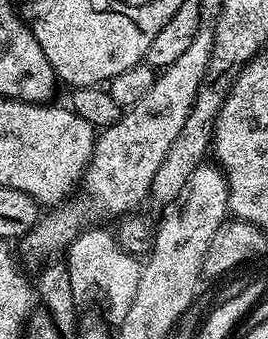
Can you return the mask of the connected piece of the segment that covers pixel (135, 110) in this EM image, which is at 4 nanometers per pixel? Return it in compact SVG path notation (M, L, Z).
M201 29L194 41L190 41L190 49L186 49L186 53L182 53L174 65L163 68L157 74L154 85L150 85L150 93L146 93L142 101L127 108L115 123L97 134L88 168L84 171L82 190L73 194L63 205L41 214L33 227L19 240L19 254L22 259L24 254L25 264L35 259L48 261L59 256L56 255L59 251L60 254L67 252L85 228L103 224L103 219L115 220L135 212L139 208L136 206L143 199L149 198L154 173L158 173L162 157L170 153L174 137L178 137L178 133L182 133L182 125L186 125L186 117L192 112L198 87L211 56L212 31Z

